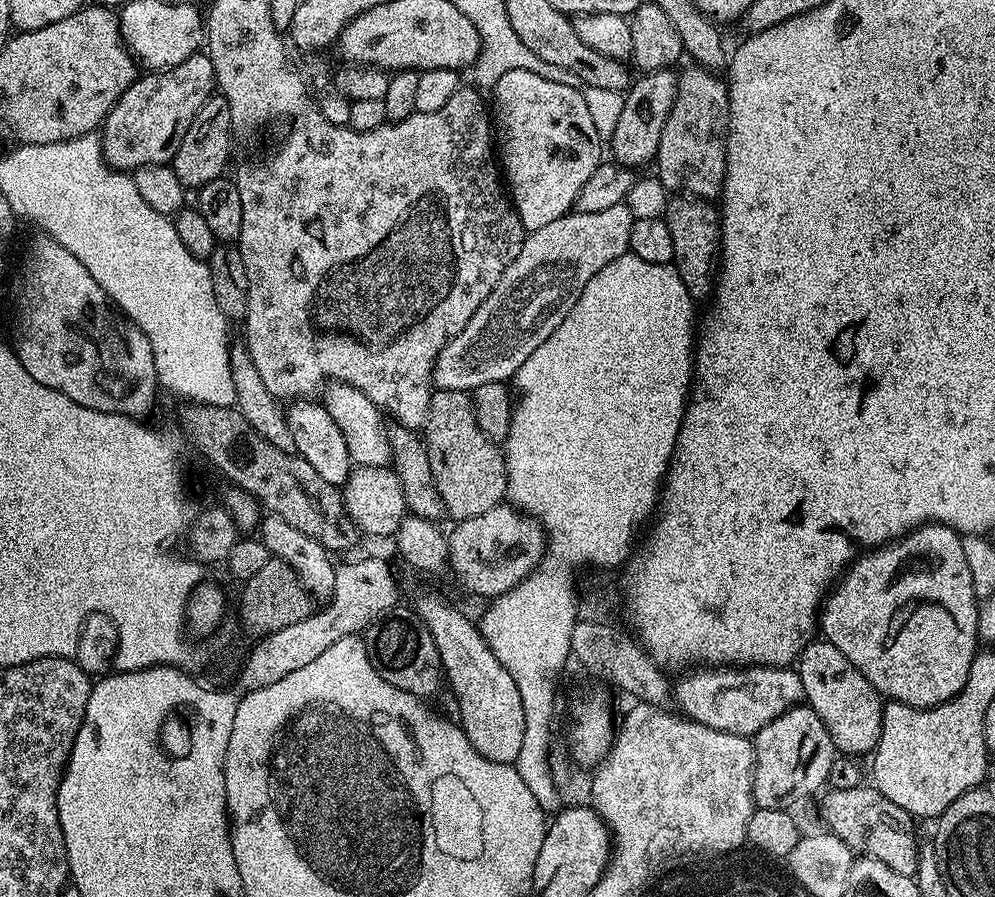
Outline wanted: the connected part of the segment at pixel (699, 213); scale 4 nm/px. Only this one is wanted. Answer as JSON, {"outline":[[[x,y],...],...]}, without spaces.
{"outline":[[[676,198],[669,203],[666,219],[670,238],[674,238],[674,266],[686,282],[693,301],[711,297],[720,255],[720,213],[711,203],[699,198]]]}

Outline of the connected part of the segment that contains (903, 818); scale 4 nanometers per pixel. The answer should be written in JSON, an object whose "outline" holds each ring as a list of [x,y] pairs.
{"outline":[[[875,786],[864,787],[825,791],[823,793],[824,801],[820,804],[820,816],[824,819],[823,827],[833,836],[842,838],[842,842],[846,842],[846,846],[852,849],[853,853],[867,853],[867,855],[878,858],[878,862],[886,862],[886,866],[890,866],[890,870],[898,870],[898,874],[915,877],[918,835],[916,836],[916,828],[912,825],[915,824],[914,818],[909,812],[902,810],[902,806],[894,806],[894,802],[890,802],[890,798],[883,796]]]}

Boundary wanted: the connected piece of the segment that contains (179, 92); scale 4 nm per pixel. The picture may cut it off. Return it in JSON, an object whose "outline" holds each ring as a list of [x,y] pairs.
{"outline":[[[197,54],[186,58],[186,62],[178,62],[173,68],[162,68],[141,75],[118,98],[118,102],[110,110],[110,114],[102,125],[102,143],[104,145],[104,161],[111,168],[119,168],[121,172],[131,173],[147,164],[168,164],[178,150],[178,142],[186,138],[186,130],[190,130],[190,122],[198,114],[200,107],[213,95],[214,66],[206,54]]]}

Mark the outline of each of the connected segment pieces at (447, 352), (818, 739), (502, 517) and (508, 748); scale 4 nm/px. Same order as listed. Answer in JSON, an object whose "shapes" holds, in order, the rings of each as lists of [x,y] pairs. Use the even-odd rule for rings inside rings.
{"shapes":[[[[623,203],[610,206],[610,210],[598,210],[598,214],[582,214],[573,210],[562,218],[554,218],[554,222],[542,226],[542,230],[527,233],[522,250],[518,250],[518,258],[506,266],[486,302],[474,310],[474,318],[470,318],[464,329],[438,354],[432,365],[433,385],[471,393],[473,388],[486,382],[511,381],[522,362],[526,362],[526,358],[530,358],[530,354],[534,354],[534,350],[538,350],[538,346],[542,346],[542,342],[546,342],[546,338],[550,338],[550,334],[554,334],[554,330],[558,330],[558,326],[562,326],[564,319],[572,313],[582,290],[586,290],[586,282],[590,282],[602,266],[610,266],[614,258],[628,252],[633,219],[632,211],[627,203]]],[[[797,706],[786,710],[786,714],[774,718],[774,722],[762,726],[762,730],[757,732],[754,737],[754,747],[756,765],[752,775],[752,803],[756,808],[781,807],[787,796],[789,800],[787,803],[792,805],[798,803],[799,800],[806,799],[807,796],[814,795],[816,791],[819,793],[828,784],[832,763],[838,758],[830,734],[826,730],[826,726],[822,726],[822,718],[818,718],[818,714],[814,714],[814,710],[807,706]]],[[[505,502],[478,514],[478,518],[459,521],[450,532],[450,572],[476,596],[495,598],[518,586],[537,568],[546,551],[546,533],[539,520],[517,511]]],[[[428,592],[417,598],[414,610],[434,638],[447,687],[449,684],[456,695],[456,708],[460,711],[458,723],[466,738],[470,738],[470,746],[490,762],[515,765],[526,734],[526,714],[522,714],[522,694],[518,694],[514,678],[510,678],[506,666],[494,658],[474,620],[459,612],[450,601]]]]}

